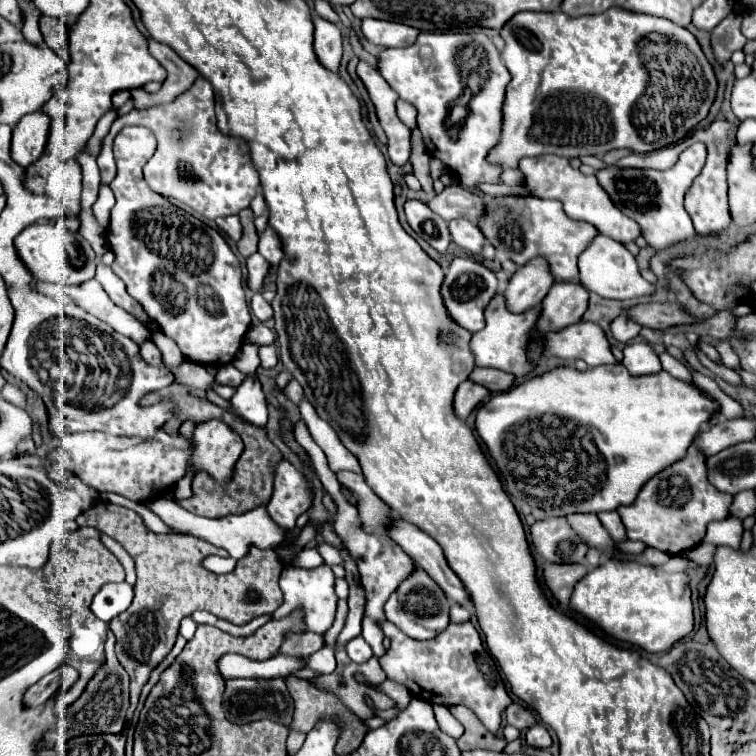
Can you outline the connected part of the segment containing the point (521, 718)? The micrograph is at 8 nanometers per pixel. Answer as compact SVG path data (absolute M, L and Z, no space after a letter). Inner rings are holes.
M511 703L505 709L505 721L513 727L517 727L519 731L527 731L531 725L535 725L535 717L533 713L527 709L525 703Z

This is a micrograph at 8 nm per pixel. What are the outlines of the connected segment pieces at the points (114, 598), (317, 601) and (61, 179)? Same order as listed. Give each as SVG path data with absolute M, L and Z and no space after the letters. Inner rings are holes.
M125 581L123 583L109 583L103 585L103 589L95 595L91 603L91 611L101 619L101 621L111 621L119 613L123 613L133 601L133 587L129 587Z
M327 563L315 567L315 569L297 569L297 567L285 567L281 573L281 591L285 595L281 607L273 613L273 619L281 619L285 615L289 615L293 609L303 607L305 613L305 623L307 629L313 633L325 633L333 619L335 619L335 609L337 609L337 595L335 595L335 575L331 571L331 567Z
M69 159L61 163L49 175L49 187L55 195L63 197L65 201L79 201L81 199L81 165L77 159Z

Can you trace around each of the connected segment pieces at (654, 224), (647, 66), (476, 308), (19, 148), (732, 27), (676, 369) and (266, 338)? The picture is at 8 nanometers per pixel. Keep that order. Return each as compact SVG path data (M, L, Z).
M693 143L689 149L685 149L675 163L675 167L667 171L653 171L653 169L619 169L617 165L609 165L605 169L599 169L595 173L599 185L607 191L615 207L619 207L625 215L635 219L639 227L643 227L643 239L655 247L663 249L669 243L683 241L695 235L691 217L683 209L683 197L685 191L691 187L691 181L699 175L699 169L703 169L705 161L705 145Z
M619 7L583 17L569 17L561 11L523 11L505 23L501 37L505 39L501 59L513 79L507 85L503 105L501 141L489 157L495 165L517 167L523 157L545 153L581 157L623 147L635 153L649 153L683 139L707 117L715 101L715 73L697 39L687 29L661 17L627 13L627 9Z
M455 257L451 261L451 265L445 271L445 281L441 285L441 295L443 295L443 305L447 309L447 313L451 315L451 319L461 325L463 329L467 329L469 333L475 333L479 329L483 329L485 319L483 319L483 311L487 307L487 303L491 301L491 297L497 293L497 277L493 271L489 271L485 265L481 265L479 261L473 261L471 257Z
M43 111L29 113L19 121L19 125L13 129L13 141L11 141L11 157L21 167L31 165L37 161L45 149L47 137L49 137L51 119Z
M725 17L711 31L711 51L719 63L727 63L733 51L743 49L747 39L741 33L741 17Z
M663 351L659 355L659 359L661 359L661 365L663 365L663 369L667 373L671 373L673 377L687 383L693 383L689 370L679 360L675 359L675 357L671 357L667 351Z
M263 323L257 325L257 327L251 327L249 333L247 333L247 337L251 339L251 343L257 343L257 345L269 345L269 343L275 341L273 331L269 327L265 327Z

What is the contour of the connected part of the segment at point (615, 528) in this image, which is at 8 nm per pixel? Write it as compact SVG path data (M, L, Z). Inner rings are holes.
M607 511L607 513L599 513L599 519L603 523L603 527L609 531L609 535L615 539L615 541L625 541L627 535L625 535L625 527L621 523L621 517L617 511Z

